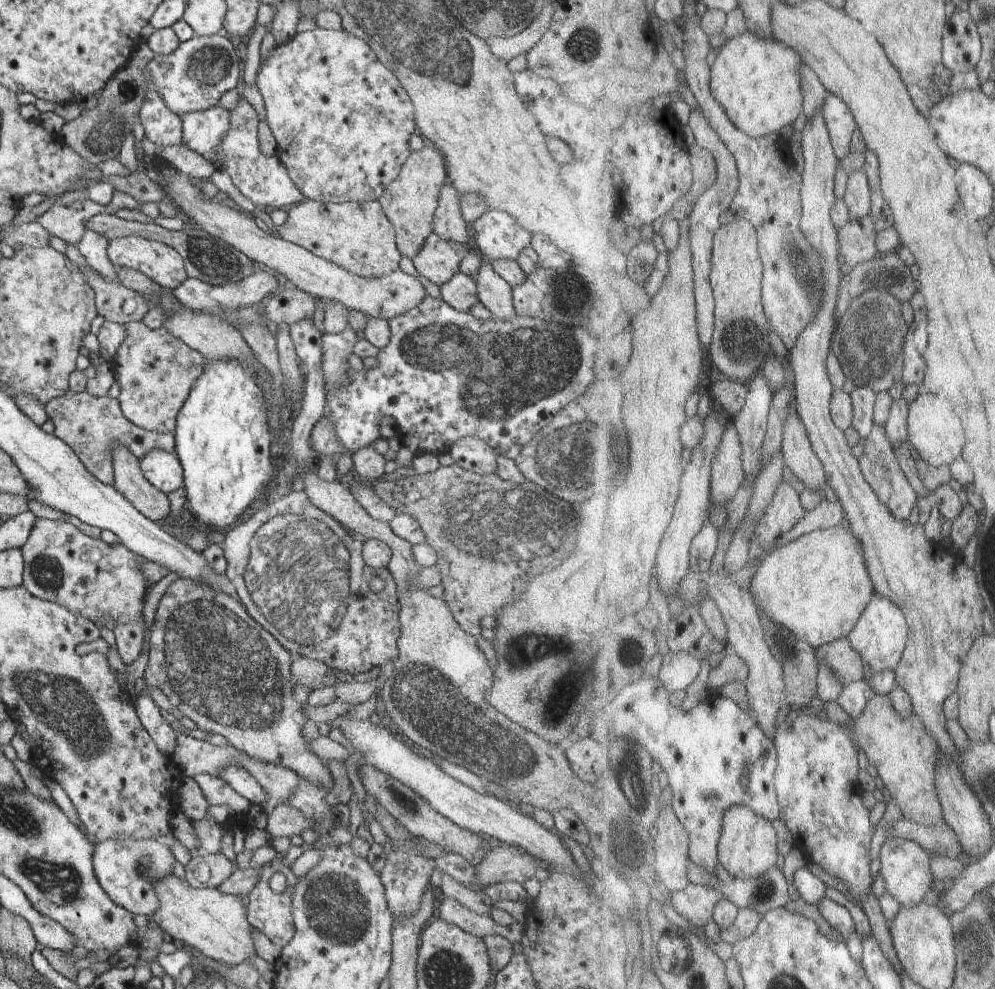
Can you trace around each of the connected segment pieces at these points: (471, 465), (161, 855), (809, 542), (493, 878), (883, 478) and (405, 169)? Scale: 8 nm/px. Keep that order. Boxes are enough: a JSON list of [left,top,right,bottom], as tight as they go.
[[449,438,497,476],[93,838,176,915],[753,527,878,648],[475,847,536,892],[861,426,920,520],[379,144,447,259]]

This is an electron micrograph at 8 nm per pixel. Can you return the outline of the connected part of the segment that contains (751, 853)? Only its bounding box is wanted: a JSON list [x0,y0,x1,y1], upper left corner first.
[720,805,780,879]

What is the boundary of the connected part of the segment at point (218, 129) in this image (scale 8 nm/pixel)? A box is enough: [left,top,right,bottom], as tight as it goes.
[180,107,230,166]

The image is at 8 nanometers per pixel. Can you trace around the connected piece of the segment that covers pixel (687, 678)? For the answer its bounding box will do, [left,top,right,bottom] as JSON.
[659,650,704,692]

